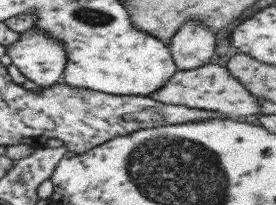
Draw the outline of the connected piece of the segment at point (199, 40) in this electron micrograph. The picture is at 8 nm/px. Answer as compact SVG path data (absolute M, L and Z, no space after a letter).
M187 20L168 41L177 70L191 70L207 64L215 50L215 33L199 20Z

